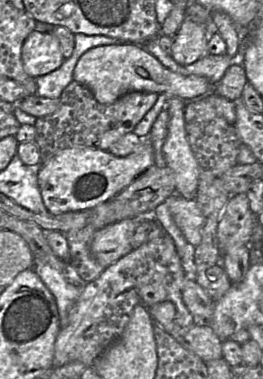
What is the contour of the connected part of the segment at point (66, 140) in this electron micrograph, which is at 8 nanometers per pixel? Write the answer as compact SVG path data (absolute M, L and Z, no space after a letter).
M72 81L62 91L57 110L50 115L37 118L34 124L34 142L40 152L41 164L71 147L87 146L108 151L113 143L133 131L157 98L156 92L130 91L111 104L101 104L87 87Z

